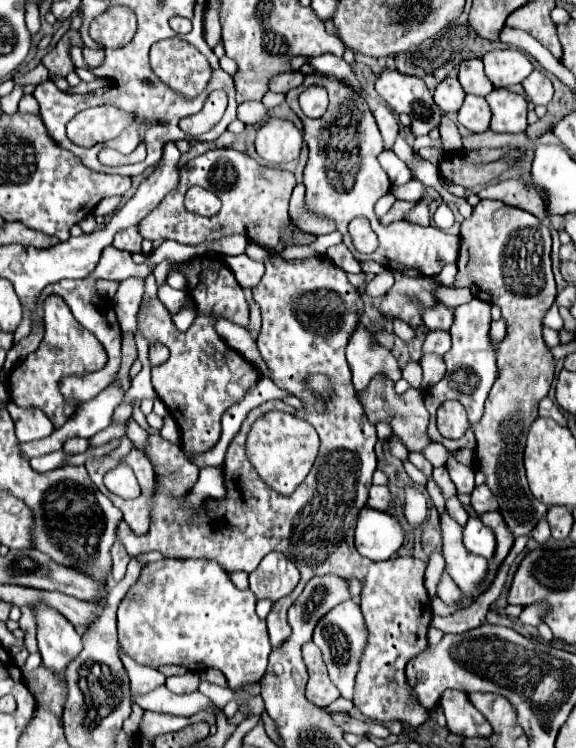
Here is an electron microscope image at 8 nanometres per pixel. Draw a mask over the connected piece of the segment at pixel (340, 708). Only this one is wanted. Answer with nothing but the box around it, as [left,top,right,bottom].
[322,697,354,714]

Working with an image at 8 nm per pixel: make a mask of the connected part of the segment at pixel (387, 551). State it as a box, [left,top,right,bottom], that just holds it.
[355,506,403,562]

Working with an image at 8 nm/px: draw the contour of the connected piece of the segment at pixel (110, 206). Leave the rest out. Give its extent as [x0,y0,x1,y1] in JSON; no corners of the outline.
[93,196,121,216]

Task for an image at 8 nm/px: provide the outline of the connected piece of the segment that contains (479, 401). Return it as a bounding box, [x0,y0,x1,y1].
[425,298,497,492]

